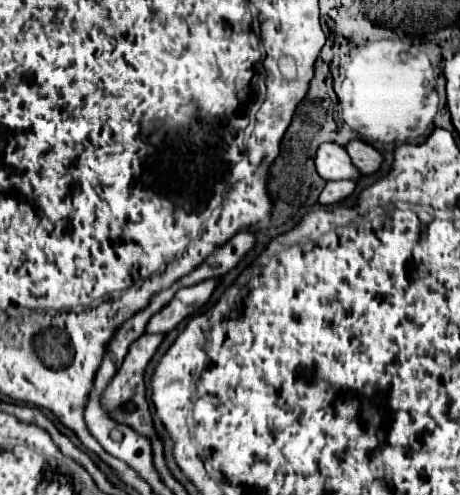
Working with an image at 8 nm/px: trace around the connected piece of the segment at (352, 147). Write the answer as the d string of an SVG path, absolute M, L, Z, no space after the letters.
M353 139L345 145L353 165L359 169L359 173L365 173L365 175L371 175L379 169L383 157L379 151L375 151L369 143L363 143L361 139Z

